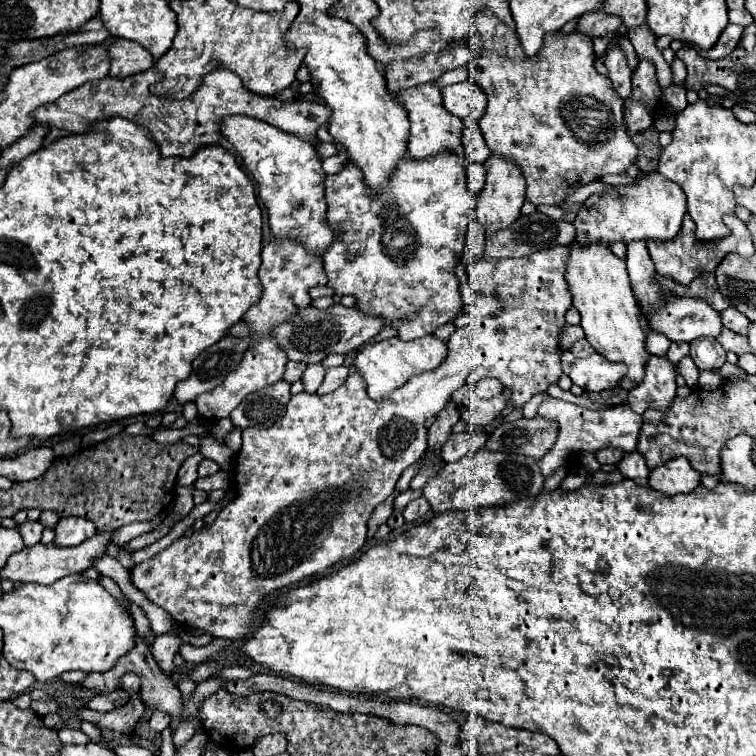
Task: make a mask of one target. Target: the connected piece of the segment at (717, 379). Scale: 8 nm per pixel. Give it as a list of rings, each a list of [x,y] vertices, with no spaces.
[[[700,371],[698,383],[704,391],[716,391],[722,385],[722,377],[716,371]]]

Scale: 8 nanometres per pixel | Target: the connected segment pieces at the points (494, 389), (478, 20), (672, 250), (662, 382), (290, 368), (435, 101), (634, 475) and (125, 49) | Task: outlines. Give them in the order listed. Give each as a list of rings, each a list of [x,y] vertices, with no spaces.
[[[484,379],[476,383],[476,395],[480,399],[492,399],[504,391],[504,385],[500,385],[496,379]]]
[[[482,9],[474,17],[474,27],[484,41],[484,49],[482,57],[468,63],[469,77],[488,95],[488,107],[480,119],[480,129],[492,153],[510,157],[522,169],[528,201],[536,207],[560,205],[578,187],[596,181],[600,175],[626,173],[628,165],[634,163],[638,149],[626,133],[624,101],[616,97],[610,79],[600,75],[594,67],[596,55],[590,37],[582,33],[546,33],[542,49],[536,57],[528,57],[520,47],[516,31],[508,29],[492,11]]]
[[[686,215],[680,233],[674,239],[648,241],[648,251],[650,251],[650,257],[652,257],[654,265],[656,265],[656,273],[672,277],[674,281],[678,281],[682,285],[688,285],[694,277],[698,277],[698,269],[708,271],[708,273],[714,271],[716,265],[722,261],[722,257],[728,255],[728,253],[738,253],[742,257],[750,257],[754,253],[754,245],[752,245],[752,237],[750,237],[750,231],[748,231],[746,223],[742,223],[736,215],[724,215],[724,225],[732,227],[730,235],[726,235],[722,239],[700,241],[694,235],[694,223],[692,223],[690,215]]]
[[[666,357],[646,361],[642,385],[628,391],[628,405],[642,415],[646,409],[666,411],[676,397],[676,367]]]
[[[288,361],[286,363],[286,371],[284,371],[284,381],[288,381],[288,383],[294,383],[294,381],[300,381],[300,377],[302,377],[302,373],[304,373],[304,369],[306,369],[306,365],[300,365],[298,361]]]
[[[436,81],[400,89],[396,93],[396,99],[404,105],[408,111],[410,121],[410,135],[408,135],[408,153],[414,159],[424,159],[430,155],[436,155],[440,151],[462,151],[460,137],[462,137],[462,119],[448,113],[442,105],[442,91],[436,85]]]
[[[638,451],[624,453],[624,457],[618,463],[618,469],[626,479],[632,479],[632,481],[636,481],[638,485],[644,485],[644,487],[648,485],[650,469],[646,467],[646,461]]]
[[[116,39],[108,47],[110,57],[110,77],[128,77],[152,67],[150,53],[136,41],[130,39]]]

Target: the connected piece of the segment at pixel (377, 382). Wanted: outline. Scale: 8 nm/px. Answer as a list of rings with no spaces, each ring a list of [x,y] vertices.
[[[426,335],[414,341],[402,341],[394,337],[394,339],[382,339],[372,345],[364,345],[354,357],[354,367],[362,375],[368,395],[380,401],[392,389],[398,389],[400,385],[404,385],[408,377],[422,373],[422,371],[436,369],[444,361],[444,357],[446,357],[446,343],[434,335]]]

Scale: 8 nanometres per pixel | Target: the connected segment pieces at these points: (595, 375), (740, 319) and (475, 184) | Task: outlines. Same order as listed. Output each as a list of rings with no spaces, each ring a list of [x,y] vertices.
[[[564,351],[562,369],[564,369],[564,375],[568,375],[572,383],[582,387],[584,391],[614,389],[620,383],[620,379],[626,375],[624,363],[604,361],[604,357],[600,357],[598,353],[586,359],[578,359],[570,351]]]
[[[728,307],[728,309],[722,313],[722,323],[724,323],[726,329],[736,331],[736,333],[740,333],[740,335],[746,335],[746,333],[748,333],[748,325],[750,325],[748,317],[744,317],[738,309],[732,309],[732,307]]]
[[[470,163],[466,167],[466,175],[468,175],[468,189],[478,195],[480,189],[484,187],[484,179],[486,179],[486,169],[480,163]]]

